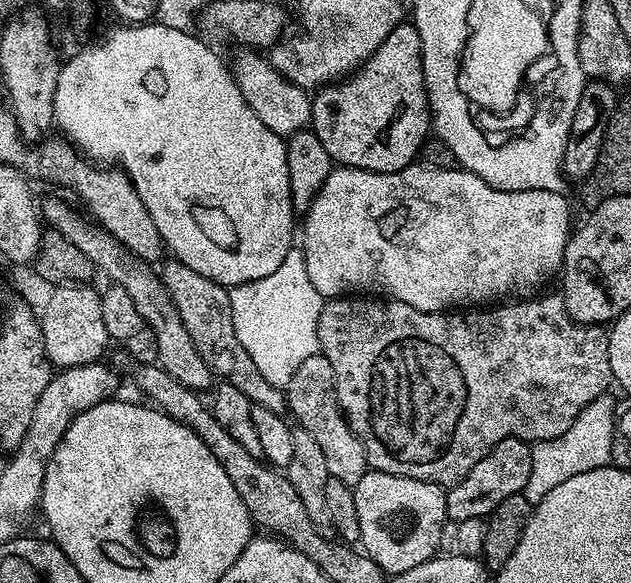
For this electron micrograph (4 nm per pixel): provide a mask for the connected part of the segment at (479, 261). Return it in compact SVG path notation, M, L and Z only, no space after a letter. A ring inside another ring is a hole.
M337 166L332 169L329 176L323 182L317 196L312 202L308 211L304 213L305 218L305 233L300 233L299 248L305 254L305 261L307 262L307 278L311 278L311 286L315 286L315 290L319 290L319 294L323 298L341 298L346 294L372 294L377 298L388 298L390 300L398 300L407 306L415 306L415 310L423 310L424 312L447 312L450 310L469 310L474 306L489 306L494 302L505 302L510 298L529 298L538 291L537 287L548 278L549 275L556 273L560 269L565 259L565 244L568 242L571 235L571 227L569 228L569 204L564 200L564 195L561 192L552 192L551 190L539 190L532 188L526 192L508 192L507 190L499 190L492 188L487 182L483 182L483 178L479 178L475 174L462 170L460 167L456 168L431 168L428 166L410 166L399 170L398 172L368 172L362 168L346 168L344 166Z

